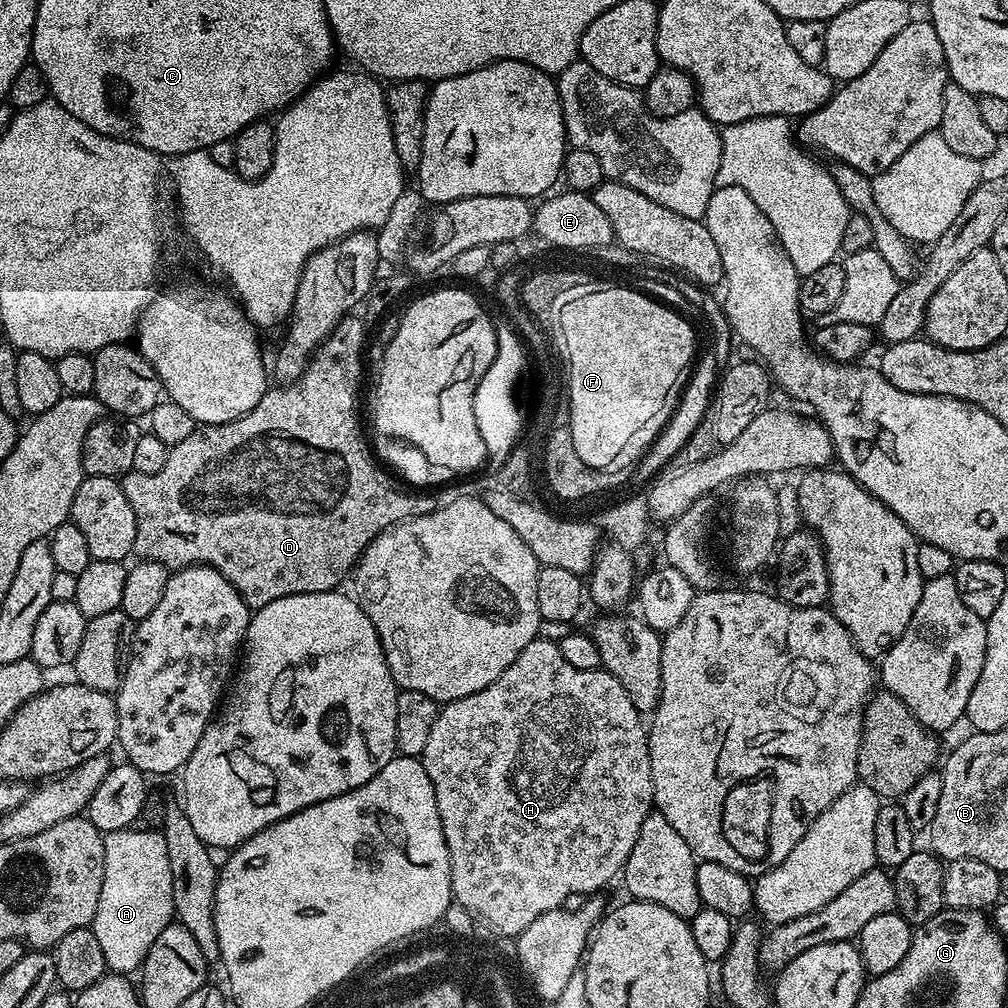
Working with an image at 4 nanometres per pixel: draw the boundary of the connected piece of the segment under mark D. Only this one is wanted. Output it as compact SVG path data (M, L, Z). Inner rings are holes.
M356 314L343 316L334 326L332 333L312 353L304 372L299 380L285 383L283 386L269 387L263 398L258 402L254 410L250 410L242 418L231 420L225 424L201 424L182 442L171 445L168 449L168 457L158 474L138 474L131 471L120 480L122 490L134 506L134 518L136 519L136 547L135 555L141 560L158 562L163 568L179 570L188 568L191 564L209 564L214 570L221 572L229 582L238 590L238 594L248 605L255 610L266 606L270 602L278 602L278 598L286 598L294 594L314 594L315 592L331 592L339 589L340 579L355 569L360 555L366 550L366 546L374 539L372 526L364 524L362 520L344 520L344 506L332 506L326 510L330 502L330 480L332 480L332 464L334 464L334 490L336 490L336 454L342 450L342 464L346 464L346 454L360 456L362 448L360 443L366 439L366 433L360 429L360 379L364 376L364 364L366 365L366 339L364 340L364 324L356 317Z

